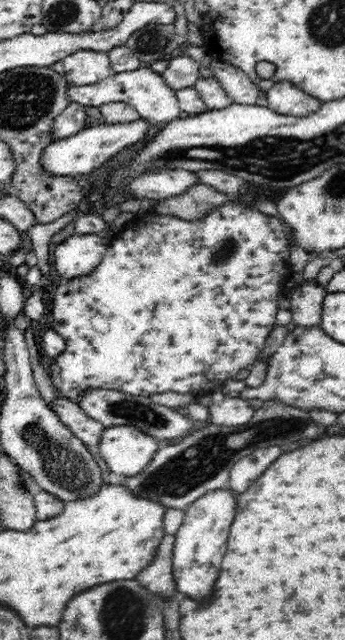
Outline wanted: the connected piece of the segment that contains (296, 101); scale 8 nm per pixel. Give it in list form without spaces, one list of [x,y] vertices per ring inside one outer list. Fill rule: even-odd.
[[[287,80],[273,84],[265,95],[269,102],[268,106],[281,115],[305,117],[305,115],[317,111],[323,103]]]

